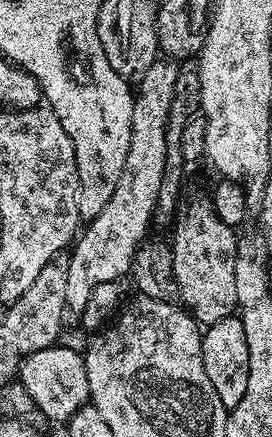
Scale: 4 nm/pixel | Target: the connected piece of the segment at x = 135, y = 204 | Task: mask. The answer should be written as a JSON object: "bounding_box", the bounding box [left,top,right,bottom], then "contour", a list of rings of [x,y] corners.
{"bounding_box":[64,58,180,314],"contour":[[[158,58],[150,66],[150,70],[146,70],[146,74],[142,74],[138,78],[138,83],[134,88],[134,95],[132,101],[134,102],[134,118],[130,118],[130,150],[126,150],[126,164],[122,166],[122,174],[118,177],[118,186],[114,186],[114,194],[110,197],[110,202],[106,202],[106,206],[102,209],[102,214],[95,216],[93,220],[87,221],[86,227],[88,228],[79,233],[75,237],[74,243],[71,245],[70,253],[72,257],[69,258],[68,264],[64,268],[66,274],[66,296],[64,303],[67,311],[72,314],[78,314],[86,306],[86,302],[90,300],[90,294],[94,290],[94,286],[100,286],[102,282],[110,282],[111,280],[120,280],[127,277],[132,270],[132,259],[138,249],[140,249],[142,241],[149,235],[148,223],[151,225],[154,220],[154,213],[156,210],[156,203],[158,202],[158,190],[162,188],[162,182],[164,181],[164,170],[166,164],[166,158],[168,157],[168,147],[166,146],[166,122],[168,121],[170,114],[170,101],[174,98],[174,82],[178,82],[178,74],[180,68],[177,61],[171,58]]]}

